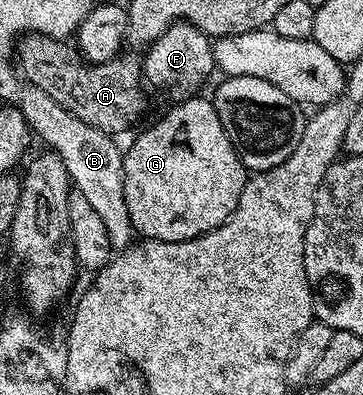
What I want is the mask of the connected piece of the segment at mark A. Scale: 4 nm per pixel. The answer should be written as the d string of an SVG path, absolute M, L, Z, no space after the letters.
M28 33L22 36L17 43L17 67L22 78L40 87L46 95L53 97L53 101L57 101L57 105L85 121L85 125L93 125L93 129L119 137L122 131L129 130L142 117L143 106L147 103L143 96L145 78L140 60L123 53L104 63L89 63L69 44L48 35Z

